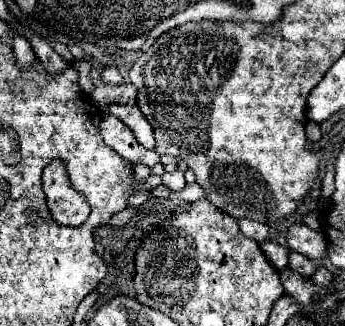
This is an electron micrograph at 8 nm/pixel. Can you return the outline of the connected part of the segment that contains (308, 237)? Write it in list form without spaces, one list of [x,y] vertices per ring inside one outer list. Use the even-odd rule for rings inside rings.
[[[292,226],[288,230],[288,248],[314,260],[326,252],[326,240],[320,232],[310,230],[308,226]]]

